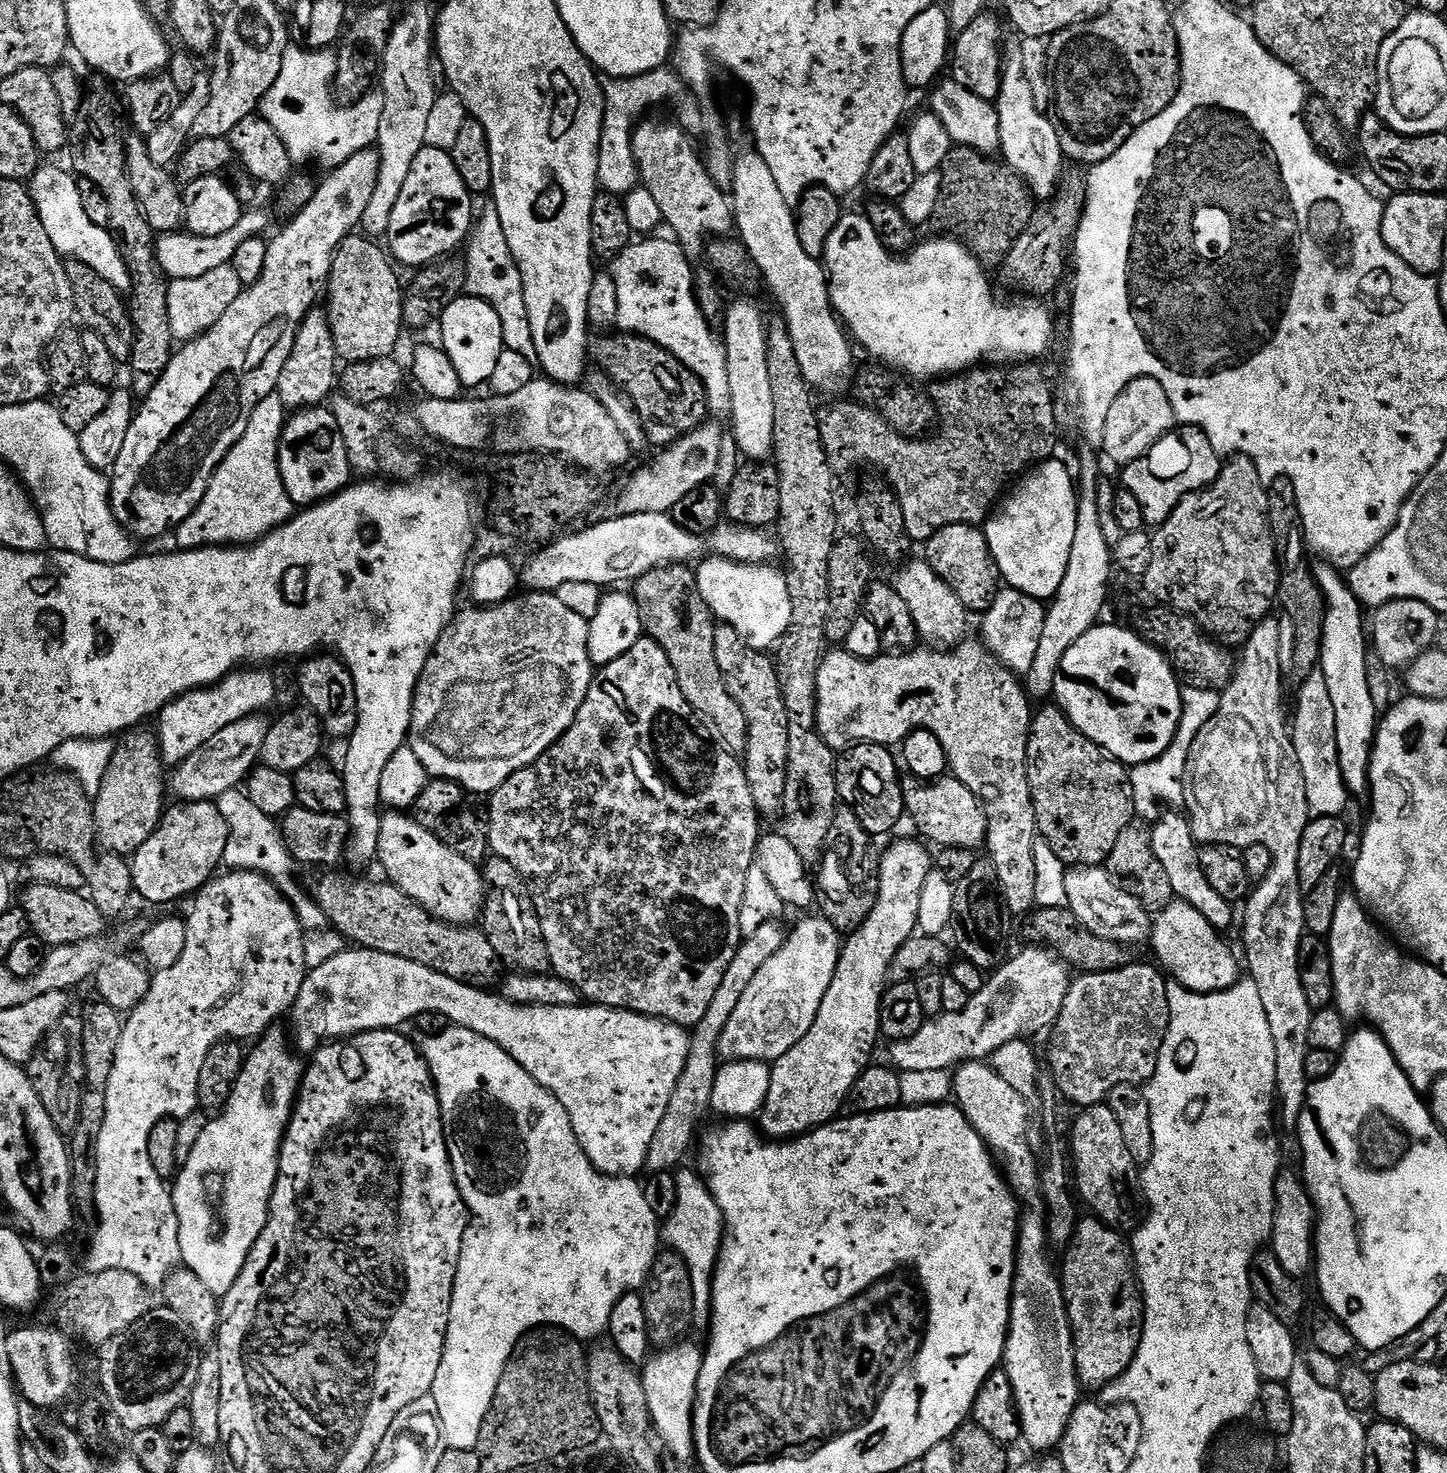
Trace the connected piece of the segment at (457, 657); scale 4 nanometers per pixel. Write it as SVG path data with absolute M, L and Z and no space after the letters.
M533 591L526 595L528 596L522 597L521 600L513 598L502 604L468 606L465 612L464 609L457 611L456 615L448 621L447 628L432 648L422 674L416 680L416 692L412 695L412 722L406 741L407 747L414 750L418 762L422 762L429 777L438 780L452 780L468 794L497 792L515 772L521 772L523 768L533 764L543 752L548 751L564 735L564 731L572 725L576 711L580 708L592 685L594 665L588 653L589 617L583 613L570 611L565 604L561 603L559 595L543 594L541 591Z

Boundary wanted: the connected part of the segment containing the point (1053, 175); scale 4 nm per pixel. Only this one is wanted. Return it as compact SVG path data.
M1020 49L1005 51L1000 77L1000 95L994 103L998 114L1000 131L999 155L1003 163L1024 181L1027 191L1037 201L1051 201L1061 181L1060 167L1066 164L1066 157L1060 139L1056 133L1055 123L1040 113L1036 105L1036 92L1031 82L1024 76L1024 56Z

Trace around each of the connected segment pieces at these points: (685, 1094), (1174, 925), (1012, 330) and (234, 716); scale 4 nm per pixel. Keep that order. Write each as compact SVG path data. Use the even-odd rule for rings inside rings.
M775 919L757 923L757 928L748 937L741 939L736 945L736 953L726 966L722 980L714 994L714 1000L706 1010L702 1022L691 1029L688 1041L688 1061L684 1064L682 1074L670 1094L670 1102L666 1106L666 1114L654 1134L654 1142L650 1142L648 1162L646 1165L649 1173L667 1172L675 1169L680 1159L683 1158L688 1146L697 1139L696 1126L703 1120L704 1115L709 1115L712 1106L712 1086L718 1067L718 1049L720 1036L724 1033L726 1022L730 1022L730 1014L734 1014L734 1006L746 992L746 986L754 980L758 972L784 945L785 929L780 929Z
M1183 902L1165 904L1159 915L1151 921L1150 945L1152 944L1152 952L1156 955L1155 963L1169 977L1172 975L1188 994L1225 992L1241 979L1241 961L1240 964L1236 961L1227 942L1220 938L1221 933L1198 910L1194 910L1194 906Z
M867 215L843 217L838 226L834 226L834 234L826 242L826 250L822 257L822 263L826 269L826 291L830 297L830 303L843 327L850 333L851 339L857 345L861 344L870 355L873 361L903 374L905 377L916 380L935 381L937 378L947 378L957 374L963 374L969 368L980 365L984 366L1016 366L1021 362L1036 362L1036 359L1048 348L1048 343L1052 340L1052 326L1048 320L1048 312L1039 304L1039 299L1024 298L1021 304L1008 306L1006 304L996 304L996 296L992 293L992 284L988 281L985 265L981 264L971 250L967 248L959 239L952 240L928 240L920 248L920 288L908 288L908 279L912 276L912 268L904 260L895 260L889 252L883 240L879 239L874 230L874 226L869 224Z
M237 670L218 684L198 688L172 700L158 713L158 751L161 761L169 766L181 764L203 744L210 742L218 730L226 730L226 726L243 720L245 716L263 713L263 708L270 707L275 700L276 684L268 670Z

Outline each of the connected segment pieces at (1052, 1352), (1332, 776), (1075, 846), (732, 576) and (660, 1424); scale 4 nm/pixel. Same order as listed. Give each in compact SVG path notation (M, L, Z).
M1037 1216L1025 1218L1016 1240L1016 1277L1012 1280L1012 1296L1010 1292L1012 1309L1006 1312L1002 1370L1008 1375L1016 1400L1022 1440L1036 1451L1033 1453L1044 1454L1047 1448L1055 1449L1064 1437L1068 1419L1081 1399L1081 1389L1076 1379L1072 1329L1066 1319L1062 1285L1057 1269L1052 1269L1048 1261L1050 1245L1045 1221Z
M1313 674L1303 681L1296 696L1296 717L1290 720L1290 752L1298 769L1304 798L1308 803L1309 817L1343 817L1350 793L1344 784L1338 762L1336 745L1336 719L1334 706L1328 700L1328 691L1323 679Z
M1059 707L1044 708L1031 717L1031 728L1028 734L1028 751L1026 779L1028 793L1032 795L1032 812L1036 816L1036 827L1039 835L1049 843L1051 850L1068 866L1100 866L1107 861L1110 850L1114 850L1114 842L1118 842L1118 834L1129 827L1130 820L1120 808L1112 808L1120 804L1124 796L1120 792L1111 792L1112 784L1104 780L1108 772L1096 760L1088 755L1094 752L1091 740L1080 735L1073 728L1068 717Z
M713 555L710 560L701 559L700 568L695 569L696 591L717 621L731 626L749 648L768 650L784 635L790 622L791 607L768 604L764 596L756 596L751 584L763 578L764 570L758 566L738 564L733 560Z
M660 1350L643 1365L642 1381L648 1409L652 1415L652 1424L657 1437L664 1439L664 1444L676 1456L691 1457L694 1452L692 1443L692 1401L694 1399L694 1380L684 1368L672 1350Z

